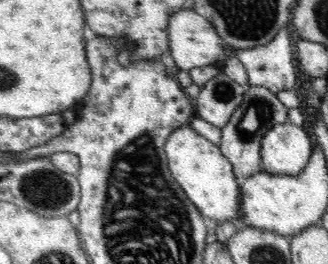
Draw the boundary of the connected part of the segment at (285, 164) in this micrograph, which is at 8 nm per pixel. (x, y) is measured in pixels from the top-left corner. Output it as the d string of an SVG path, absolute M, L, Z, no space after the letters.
M292 122L274 123L262 139L262 169L274 175L300 173L312 155L312 135Z

